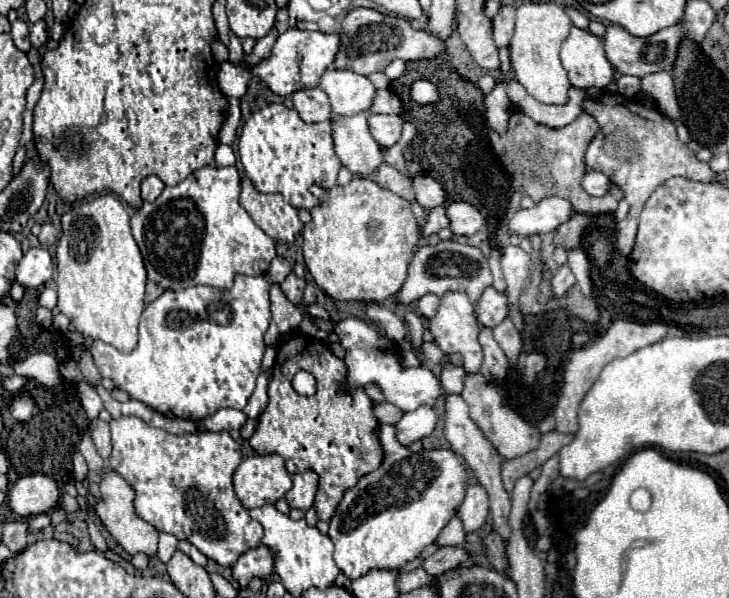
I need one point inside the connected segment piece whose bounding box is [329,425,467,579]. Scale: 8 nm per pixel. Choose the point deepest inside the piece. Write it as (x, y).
(391, 514)

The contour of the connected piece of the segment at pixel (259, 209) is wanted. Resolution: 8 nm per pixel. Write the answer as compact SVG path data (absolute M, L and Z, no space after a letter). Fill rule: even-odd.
M243 177L239 201L251 219L277 243L293 245L301 235L303 223L299 221L297 209L285 203L281 195L263 195L247 177Z

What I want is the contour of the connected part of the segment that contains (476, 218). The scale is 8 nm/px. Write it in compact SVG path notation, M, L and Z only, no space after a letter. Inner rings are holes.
M451 201L447 207L447 217L449 217L449 229L455 235L469 237L485 225L483 215L471 203L465 201Z

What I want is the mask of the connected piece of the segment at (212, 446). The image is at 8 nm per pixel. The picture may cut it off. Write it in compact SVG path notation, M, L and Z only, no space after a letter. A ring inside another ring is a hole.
M127 415L111 419L113 451L109 457L111 469L119 471L135 489L135 511L141 519L151 523L157 531L175 535L193 543L205 557L217 561L223 567L233 567L235 561L249 549L259 547L263 537L263 527L259 521L251 519L249 511L241 505L233 491L233 473L241 463L241 447L233 441L227 431L197 431L185 435L171 435L163 429L147 425L143 419Z

